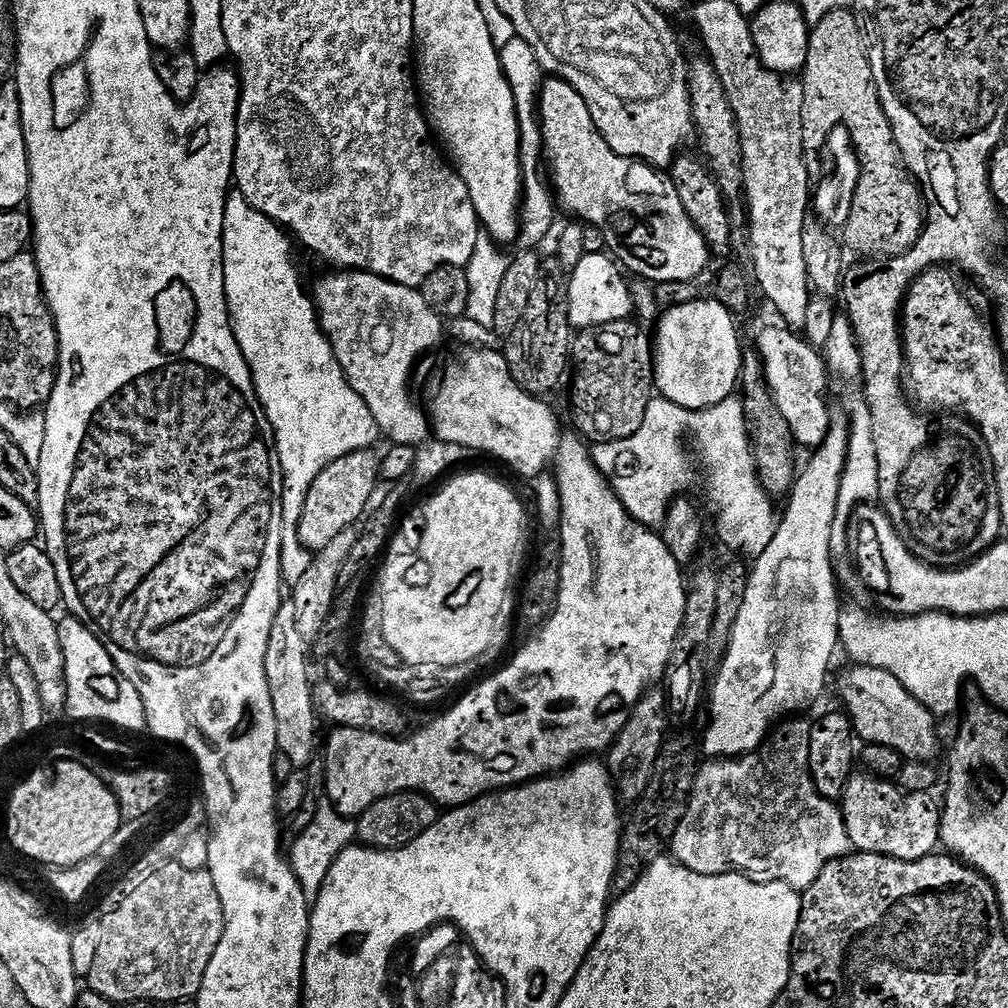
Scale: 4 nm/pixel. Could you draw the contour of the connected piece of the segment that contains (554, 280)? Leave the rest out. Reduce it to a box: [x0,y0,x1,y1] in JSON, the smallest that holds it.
[502,258,574,398]

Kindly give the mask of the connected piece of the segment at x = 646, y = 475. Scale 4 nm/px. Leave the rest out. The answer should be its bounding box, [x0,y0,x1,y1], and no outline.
[590,395,778,558]

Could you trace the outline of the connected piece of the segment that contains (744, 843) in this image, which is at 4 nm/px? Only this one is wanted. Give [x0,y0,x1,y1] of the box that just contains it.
[670,718,853,890]

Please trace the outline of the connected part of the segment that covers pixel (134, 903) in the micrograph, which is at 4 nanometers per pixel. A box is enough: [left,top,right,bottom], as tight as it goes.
[86,862,222,1006]

